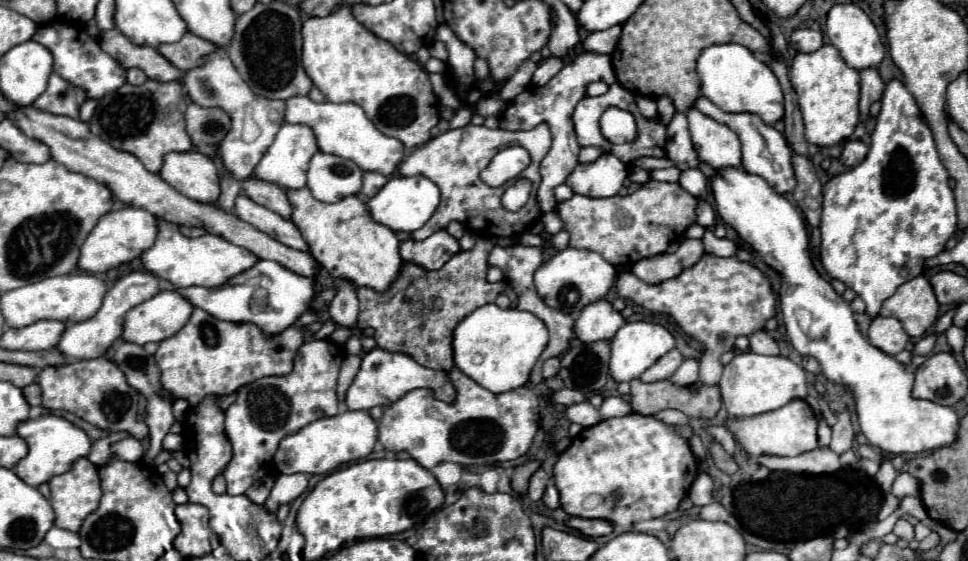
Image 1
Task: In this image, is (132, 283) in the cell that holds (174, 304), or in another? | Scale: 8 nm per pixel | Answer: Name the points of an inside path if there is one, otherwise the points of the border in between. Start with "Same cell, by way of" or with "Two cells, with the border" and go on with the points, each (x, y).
Two cells, with the border (119, 340), (125, 314), (135, 308), (135, 306), (155, 296), (162, 287)

